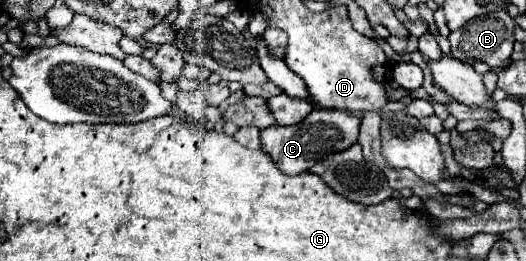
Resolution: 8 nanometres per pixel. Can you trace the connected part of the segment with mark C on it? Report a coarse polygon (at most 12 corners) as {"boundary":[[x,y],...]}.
{"boundary":[[315,108],[293,126],[261,130],[283,174],[357,144],[361,116]]}

